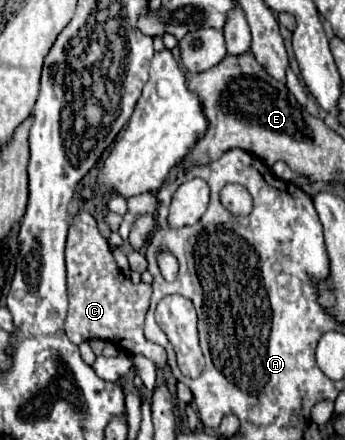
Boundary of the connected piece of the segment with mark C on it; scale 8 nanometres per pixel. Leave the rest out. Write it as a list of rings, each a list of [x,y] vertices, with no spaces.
[[[78,212],[68,228],[66,242],[66,274],[68,274],[68,300],[70,310],[64,324],[70,342],[80,344],[84,340],[106,340],[130,356],[142,354],[158,368],[166,364],[166,350],[144,338],[144,316],[150,306],[152,286],[132,284],[120,272],[114,262],[108,240],[98,232],[96,220],[88,212]]]

